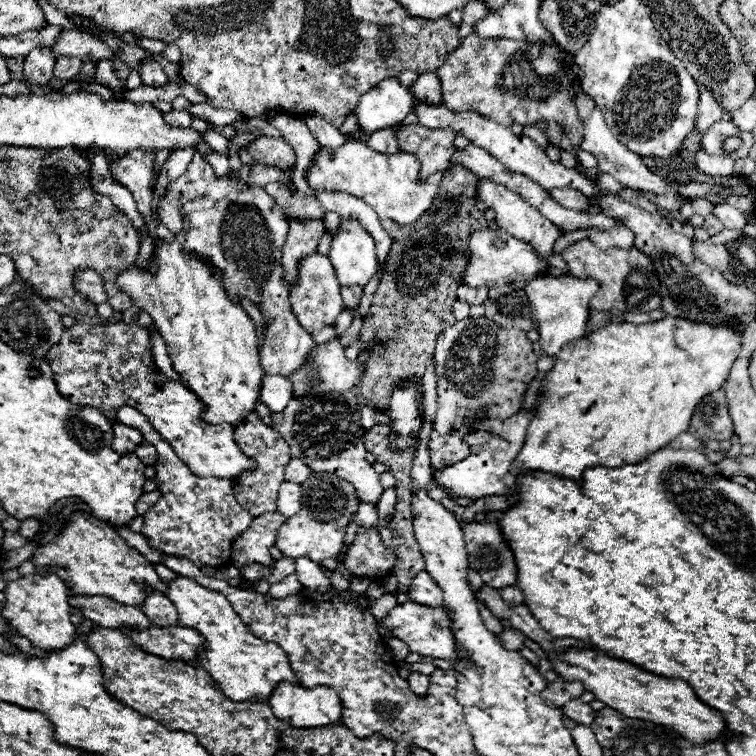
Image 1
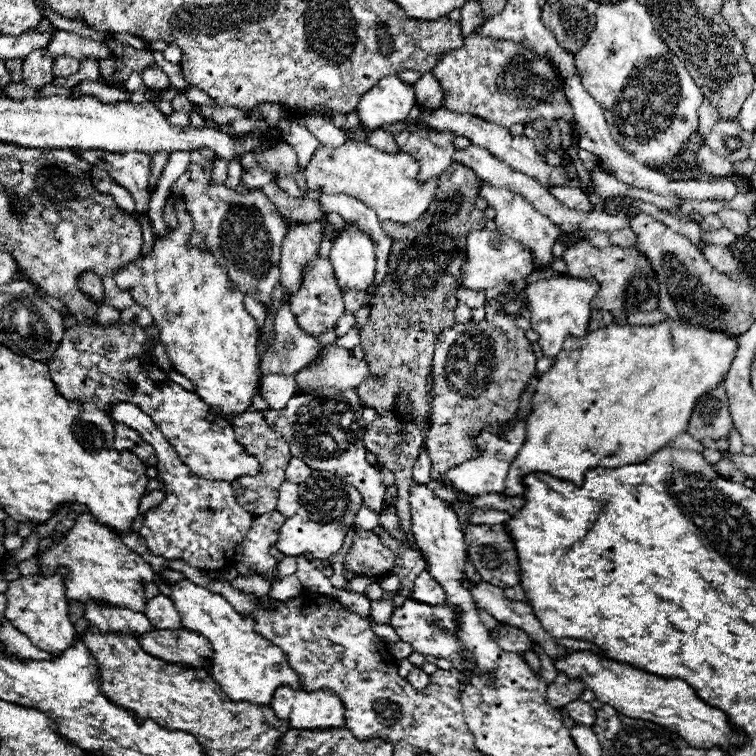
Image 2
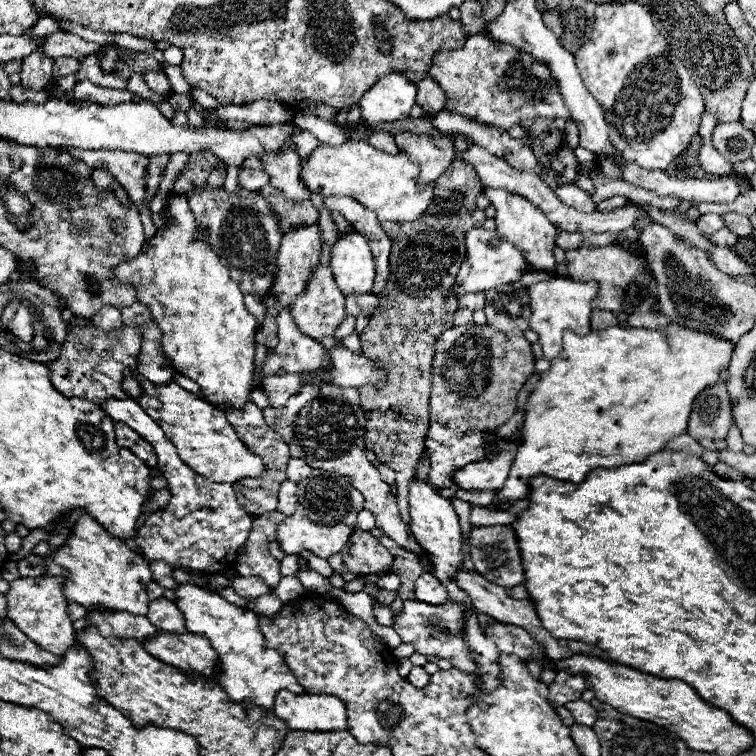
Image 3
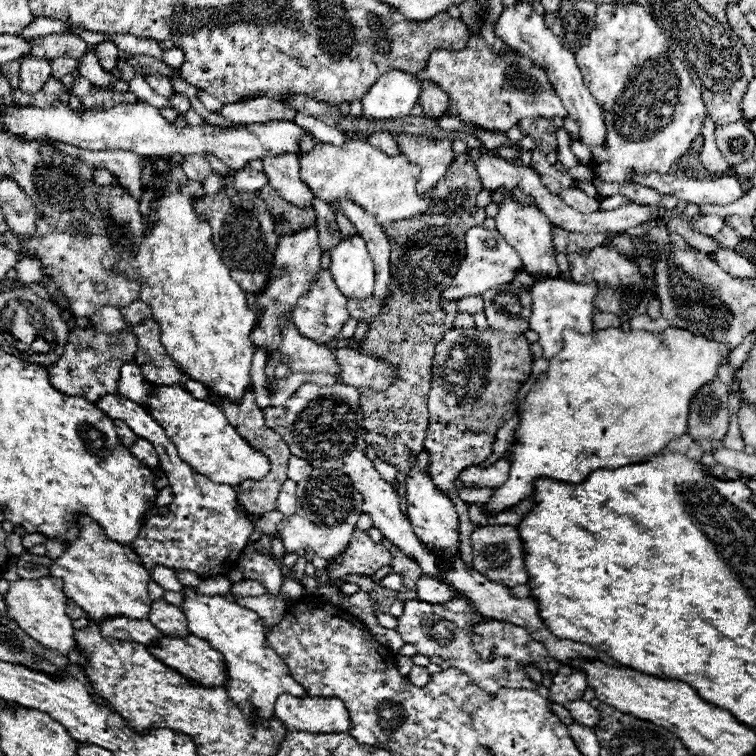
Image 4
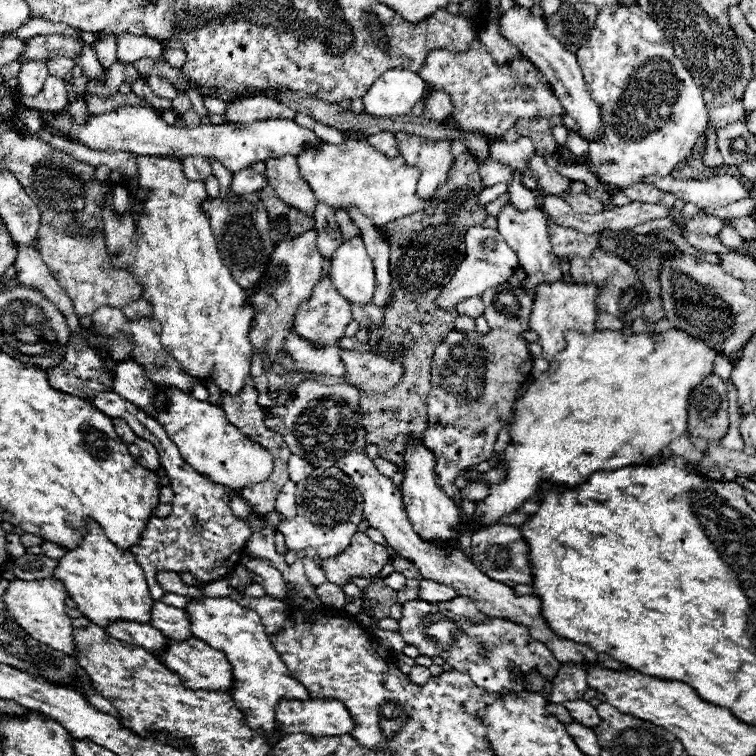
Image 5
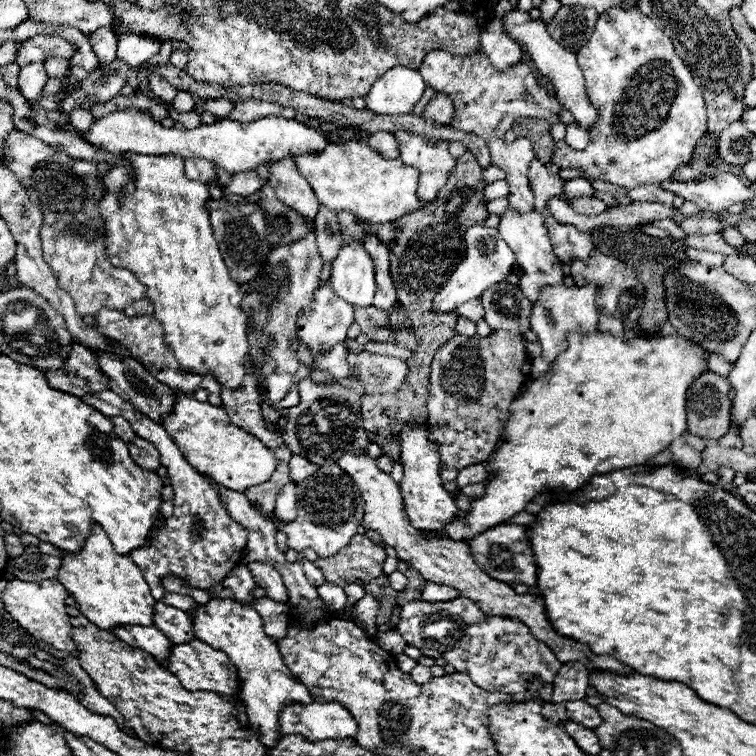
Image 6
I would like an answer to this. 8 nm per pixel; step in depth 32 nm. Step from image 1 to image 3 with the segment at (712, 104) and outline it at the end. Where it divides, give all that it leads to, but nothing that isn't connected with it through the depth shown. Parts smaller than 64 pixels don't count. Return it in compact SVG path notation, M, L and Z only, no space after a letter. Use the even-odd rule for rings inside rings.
M704 108L702 116L700 116L700 130L698 130L698 134L702 136L704 142L710 140L710 136L712 136L712 128L714 128L714 126L716 126L716 116L712 116L712 112L708 112L708 110Z

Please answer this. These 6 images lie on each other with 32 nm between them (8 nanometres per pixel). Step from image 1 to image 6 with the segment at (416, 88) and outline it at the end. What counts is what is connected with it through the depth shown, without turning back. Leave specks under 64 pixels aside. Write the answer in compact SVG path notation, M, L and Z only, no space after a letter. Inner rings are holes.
M436 92L436 96L426 104L422 116L424 116L426 120L436 122L436 124L442 124L442 126L446 124L446 126L448 126L448 124L452 122L452 116L454 116L452 100L450 100L446 94Z

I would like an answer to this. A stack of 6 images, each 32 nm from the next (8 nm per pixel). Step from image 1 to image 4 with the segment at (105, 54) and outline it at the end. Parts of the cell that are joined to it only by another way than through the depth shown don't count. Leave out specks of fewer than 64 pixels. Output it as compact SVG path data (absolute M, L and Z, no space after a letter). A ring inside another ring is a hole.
M50 34L32 40L32 54L38 58L58 58L68 56L80 60L88 50L94 50L94 44L86 44L80 36L74 34Z

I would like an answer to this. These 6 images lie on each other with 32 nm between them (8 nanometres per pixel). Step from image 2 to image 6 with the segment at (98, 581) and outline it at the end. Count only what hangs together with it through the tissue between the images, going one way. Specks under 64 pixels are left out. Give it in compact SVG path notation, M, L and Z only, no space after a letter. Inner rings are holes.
M92 524L92 534L88 536L82 552L64 556L64 564L56 578L74 596L80 612L98 628L108 630L116 624L152 626L156 600L150 594L142 570L132 562L130 554L122 556L114 550L106 532L98 524Z

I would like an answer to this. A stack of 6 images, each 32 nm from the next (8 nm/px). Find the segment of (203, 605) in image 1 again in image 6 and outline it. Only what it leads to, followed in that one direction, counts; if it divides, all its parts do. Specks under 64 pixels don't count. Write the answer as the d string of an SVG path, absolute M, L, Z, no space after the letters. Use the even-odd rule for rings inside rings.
M210 598L206 604L196 604L194 616L192 616L192 628L196 632L196 638L204 640L216 650L222 650L232 664L236 664L236 672L240 676L240 704L244 704L248 712L248 724L252 730L258 730L262 734L262 742L268 746L276 746L280 740L280 724L278 724L278 712L284 704L290 702L312 702L312 694L308 688L292 676L288 666L282 662L282 656L276 648L276 644L264 634L262 618L258 612L250 606L242 606L230 598Z

